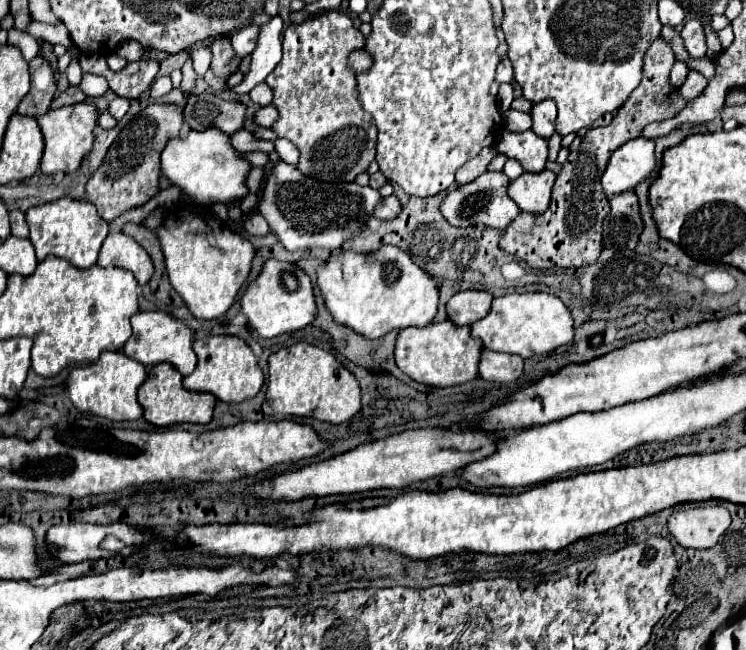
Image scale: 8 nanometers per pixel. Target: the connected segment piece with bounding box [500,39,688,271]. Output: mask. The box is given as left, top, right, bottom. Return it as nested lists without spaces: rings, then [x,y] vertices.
[[[656,39],[646,57],[644,57],[644,75],[640,85],[630,93],[628,101],[618,109],[610,125],[590,129],[578,147],[570,153],[570,161],[562,165],[562,171],[556,175],[552,189],[552,201],[548,211],[540,215],[520,213],[502,233],[500,249],[526,261],[536,269],[556,269],[556,267],[582,267],[596,263],[602,251],[602,221],[610,211],[608,199],[600,187],[600,175],[616,147],[622,143],[640,137],[642,129],[652,121],[662,121],[674,117],[676,111],[682,111],[688,103],[676,87],[670,85],[670,69],[676,61],[672,47],[664,39]]]

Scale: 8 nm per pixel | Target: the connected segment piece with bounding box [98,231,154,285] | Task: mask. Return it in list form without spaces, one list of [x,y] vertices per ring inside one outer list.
[[[122,231],[118,233],[108,233],[108,237],[102,243],[100,255],[98,255],[98,265],[100,267],[122,267],[128,269],[136,275],[138,283],[144,285],[154,273],[152,259],[150,255],[128,235]]]

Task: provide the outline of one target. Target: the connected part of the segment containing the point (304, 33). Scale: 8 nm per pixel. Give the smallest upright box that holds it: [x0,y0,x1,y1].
[266,13,378,183]

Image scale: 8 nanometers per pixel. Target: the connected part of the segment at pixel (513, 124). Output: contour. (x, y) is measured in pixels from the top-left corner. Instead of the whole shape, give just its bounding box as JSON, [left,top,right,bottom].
[504,109,532,131]

